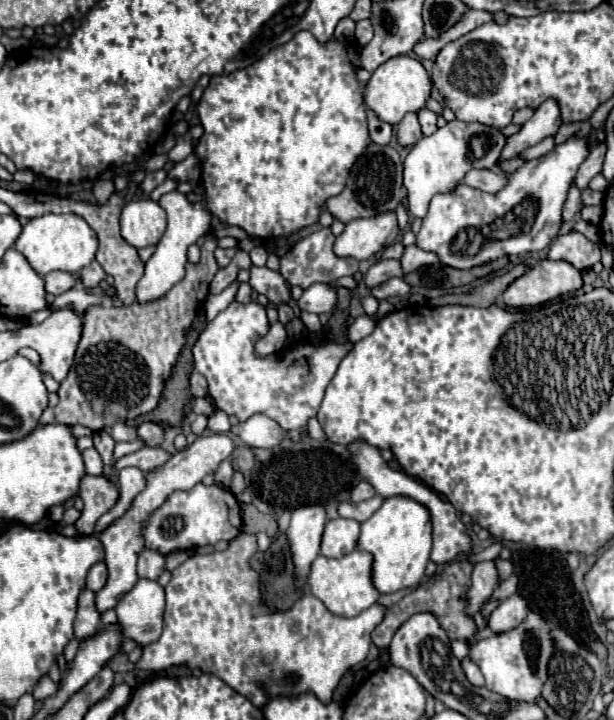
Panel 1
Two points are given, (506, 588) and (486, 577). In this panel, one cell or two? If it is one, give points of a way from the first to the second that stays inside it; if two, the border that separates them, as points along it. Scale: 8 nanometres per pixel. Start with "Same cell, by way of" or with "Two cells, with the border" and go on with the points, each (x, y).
Two cells, with the border (482, 609), (483, 604), (485, 604), (485, 602), (491, 598), (491, 596), (494, 594), (494, 591), (498, 588), (498, 585), (501, 582)

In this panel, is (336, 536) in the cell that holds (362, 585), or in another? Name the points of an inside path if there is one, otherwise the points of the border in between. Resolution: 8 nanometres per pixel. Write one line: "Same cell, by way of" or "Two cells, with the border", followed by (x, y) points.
Two cells, with the border (320, 554), (322, 554), (324, 557), (340, 558), (344, 555), (347, 555), (348, 553), (352, 553), (352, 551), (355, 551), (357, 548)

